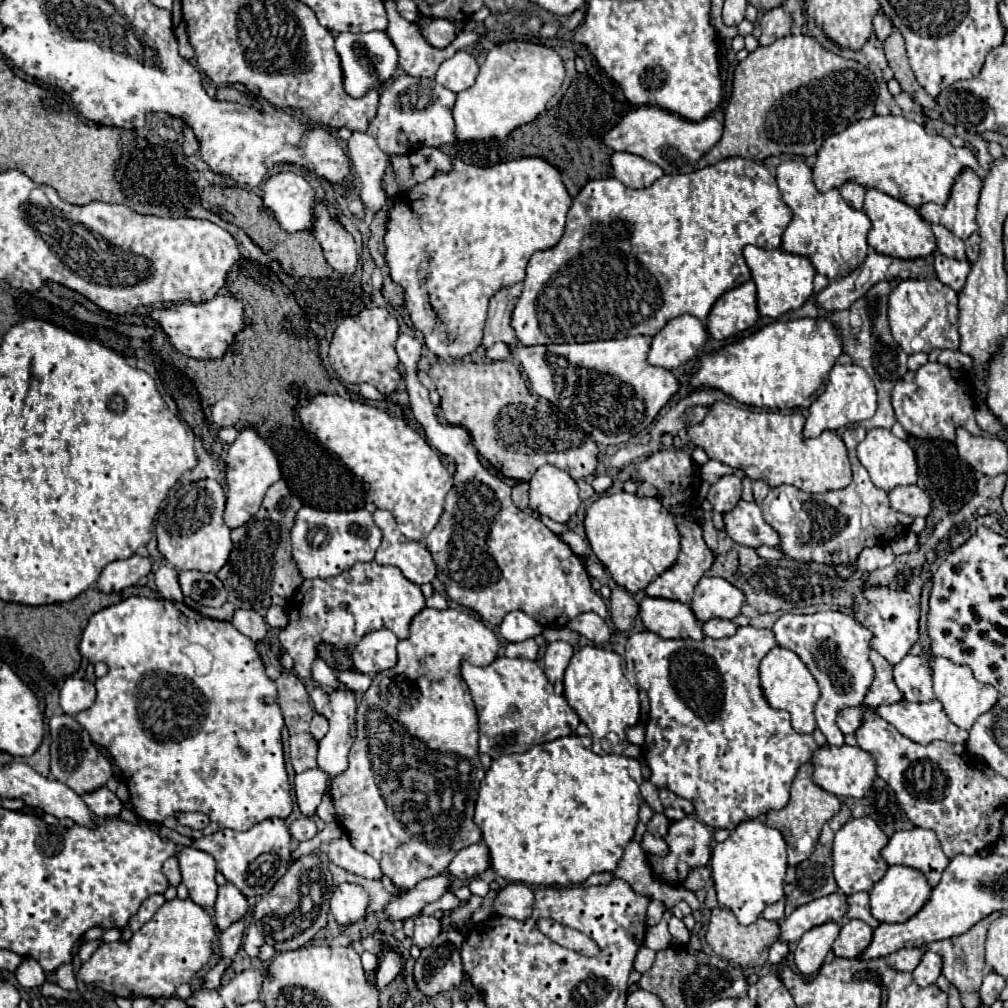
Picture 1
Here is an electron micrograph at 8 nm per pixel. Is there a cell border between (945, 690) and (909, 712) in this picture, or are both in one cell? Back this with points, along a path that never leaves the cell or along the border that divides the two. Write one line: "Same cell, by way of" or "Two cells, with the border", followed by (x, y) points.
Two cells, with the border (935, 698), (942, 703), (948, 719), (954, 725), (969, 730)

